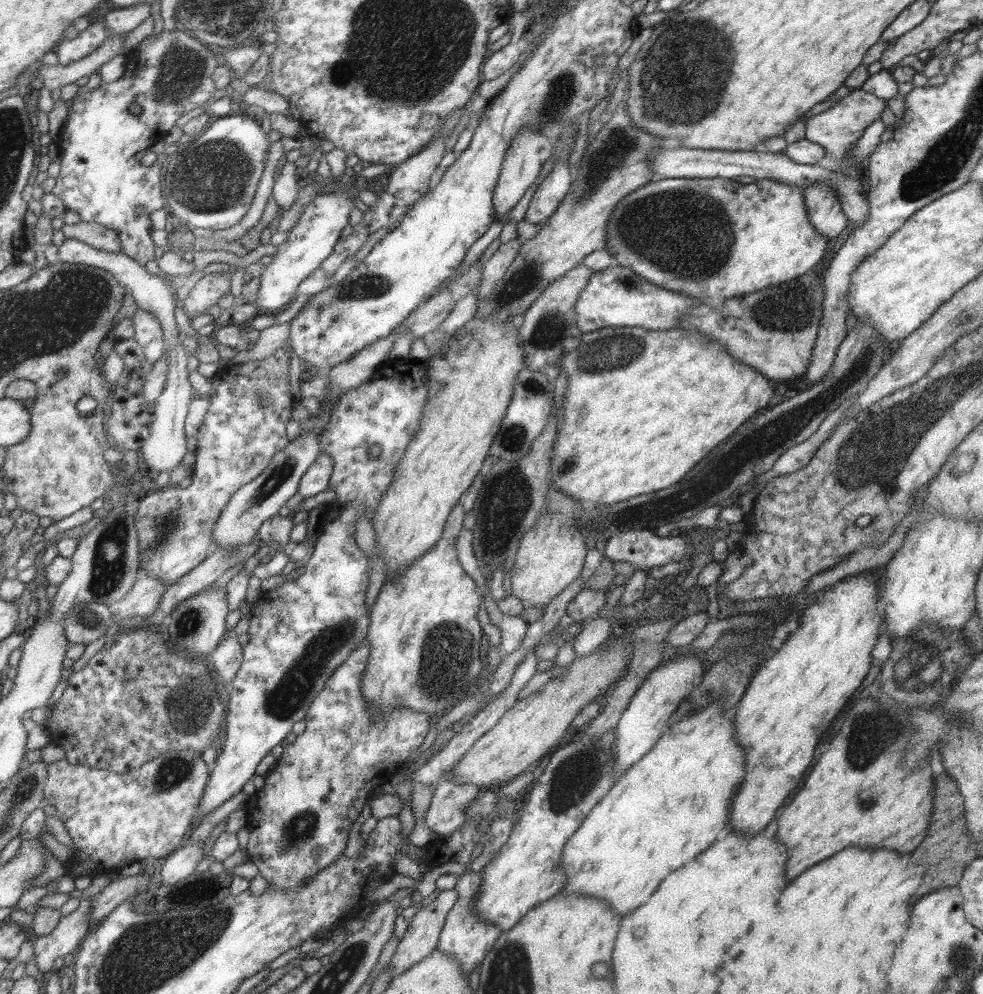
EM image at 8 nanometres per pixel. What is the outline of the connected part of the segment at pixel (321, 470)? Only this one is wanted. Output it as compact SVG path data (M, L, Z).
M318 454L315 461L307 467L297 487L297 494L303 499L315 496L328 489L328 482L333 470L333 460L329 454Z

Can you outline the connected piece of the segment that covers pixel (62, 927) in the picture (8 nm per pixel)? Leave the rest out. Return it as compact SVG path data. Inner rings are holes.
M93 896L79 901L79 907L71 914L60 917L55 929L48 935L32 937L33 960L37 970L46 976L53 971L53 960L58 956L75 952L87 934L87 914Z

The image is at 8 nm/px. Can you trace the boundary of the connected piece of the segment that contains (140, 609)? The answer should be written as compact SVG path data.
M137 578L133 581L129 593L108 606L111 612L110 622L124 624L132 616L146 616L159 609L159 597L167 589L167 584L157 578Z

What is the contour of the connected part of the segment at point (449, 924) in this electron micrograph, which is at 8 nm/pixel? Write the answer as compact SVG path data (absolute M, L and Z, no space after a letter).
M465 870L463 874L457 877L457 882L454 886L454 890L457 892L457 900L455 900L455 904L451 906L451 910L446 914L436 946L441 954L453 956L459 962L459 966L461 966L461 970L463 970L465 975L469 975L471 970L475 970L481 964L483 956L489 950L492 950L493 943L497 940L499 934L501 934L499 926L481 920L473 912L473 899L477 895L476 891L479 883L481 883L479 872Z

